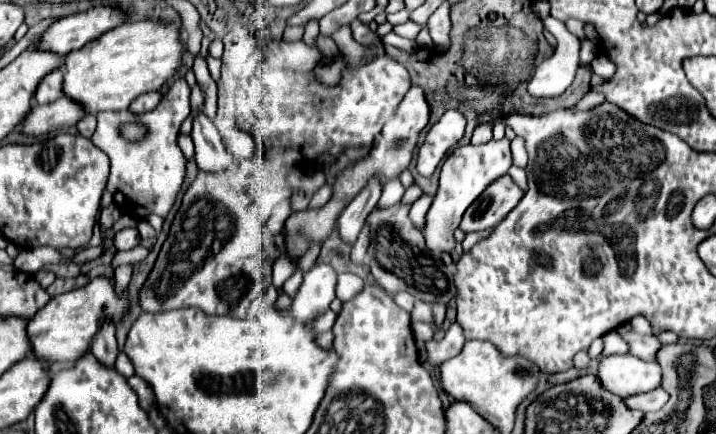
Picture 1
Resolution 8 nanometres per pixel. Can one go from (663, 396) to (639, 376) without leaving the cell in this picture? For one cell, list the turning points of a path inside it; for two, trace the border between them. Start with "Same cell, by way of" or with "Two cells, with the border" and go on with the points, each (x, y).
Two cells, with the border (623, 399), (628, 396), (633, 396), (636, 394), (652, 391), (653, 389), (656, 389), (657, 387), (661, 386)

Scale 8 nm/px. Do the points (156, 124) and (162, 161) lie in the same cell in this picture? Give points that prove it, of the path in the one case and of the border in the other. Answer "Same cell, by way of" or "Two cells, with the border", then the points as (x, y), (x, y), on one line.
Same cell, by way of (162, 142)

